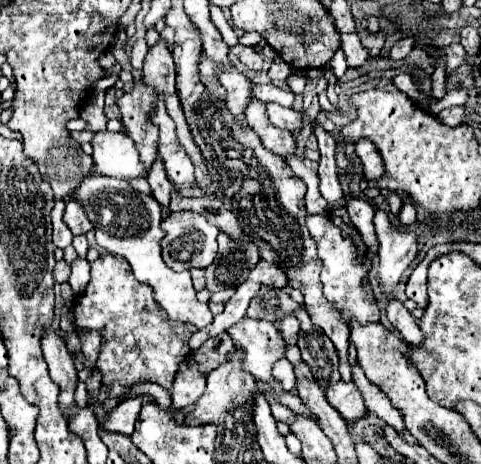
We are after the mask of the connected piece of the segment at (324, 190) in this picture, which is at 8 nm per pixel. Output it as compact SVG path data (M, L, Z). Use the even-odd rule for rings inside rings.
M318 124L314 126L314 134L318 138L318 148L320 148L320 168L318 168L320 194L332 206L334 202L344 198L342 186L338 182L338 174L336 174L336 140Z

